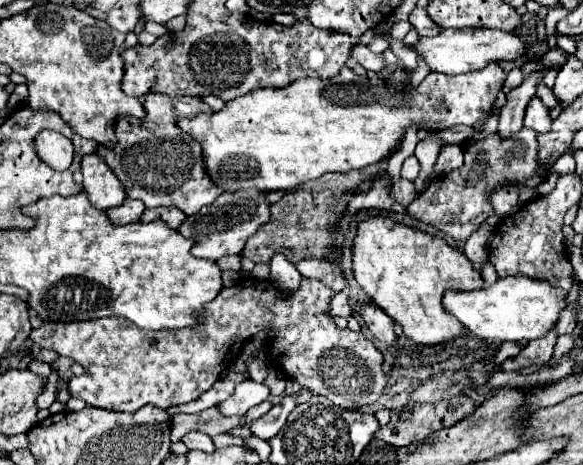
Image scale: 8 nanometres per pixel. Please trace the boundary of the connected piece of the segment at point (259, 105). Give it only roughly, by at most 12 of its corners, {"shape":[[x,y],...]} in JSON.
{"shape":[[498,64],[260,88],[182,118],[226,192],[294,190],[478,128]]}

